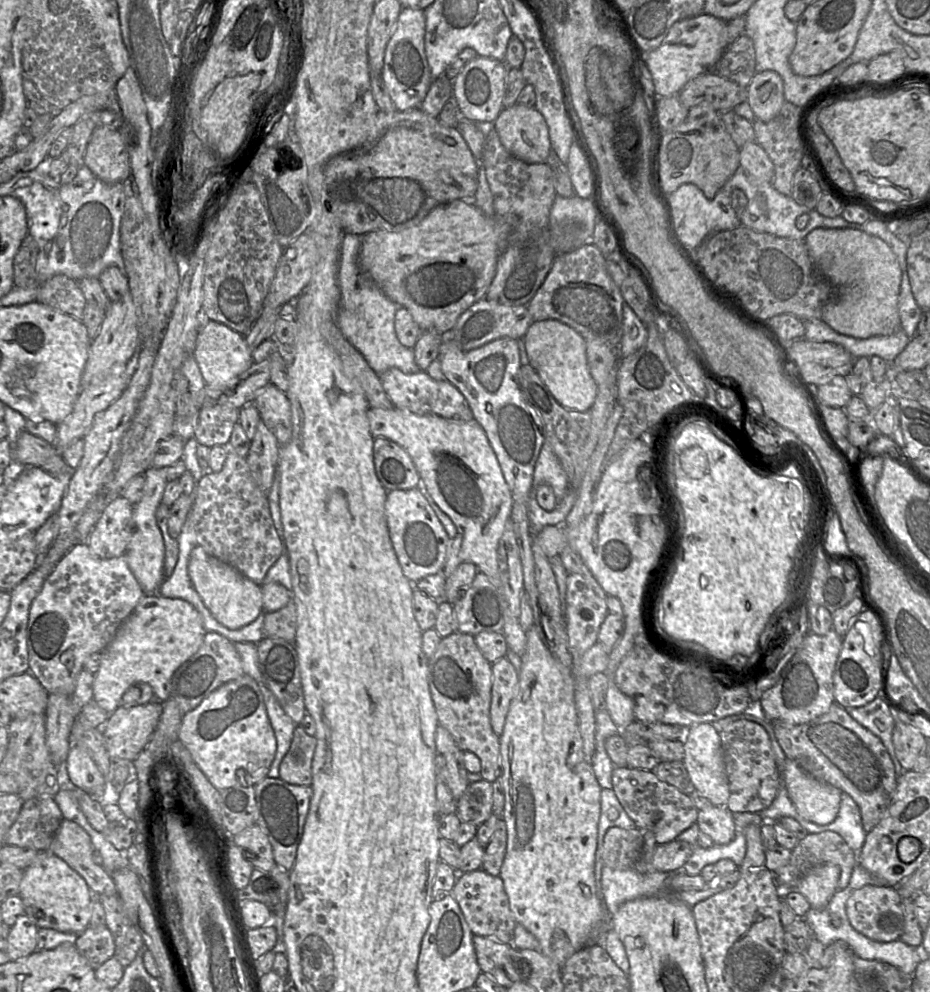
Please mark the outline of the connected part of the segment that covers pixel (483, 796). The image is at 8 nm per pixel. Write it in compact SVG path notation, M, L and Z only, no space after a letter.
M478 780L469 783L457 803L457 814L461 822L470 823L477 829L492 814L492 783Z

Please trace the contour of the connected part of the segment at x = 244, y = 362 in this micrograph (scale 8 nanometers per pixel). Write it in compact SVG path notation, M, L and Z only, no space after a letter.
M208 320L199 330L193 355L205 385L212 389L227 389L234 386L238 377L254 363L244 336L226 325L212 320Z

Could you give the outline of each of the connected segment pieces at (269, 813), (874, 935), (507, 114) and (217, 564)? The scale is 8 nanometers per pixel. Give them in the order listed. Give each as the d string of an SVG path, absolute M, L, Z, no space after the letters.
M266 776L254 786L254 790L257 803L256 825L268 837L276 864L290 871L304 833L304 825L313 796L312 787L289 784L281 778Z
M868 884L853 890L846 903L846 914L852 927L869 939L891 942L903 933L903 903L896 887Z
M516 103L503 108L494 121L501 144L516 158L544 163L551 149L548 126L535 107Z
M199 545L190 553L188 574L195 590L214 618L231 630L252 623L263 611L261 585L250 580L228 563L209 555Z

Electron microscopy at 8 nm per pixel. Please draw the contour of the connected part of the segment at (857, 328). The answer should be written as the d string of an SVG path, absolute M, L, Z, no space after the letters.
M816 228L804 239L808 255L833 288L833 298L822 308L821 320L835 331L856 338L892 335L901 328L898 299L902 279L899 261L881 238L851 228Z

